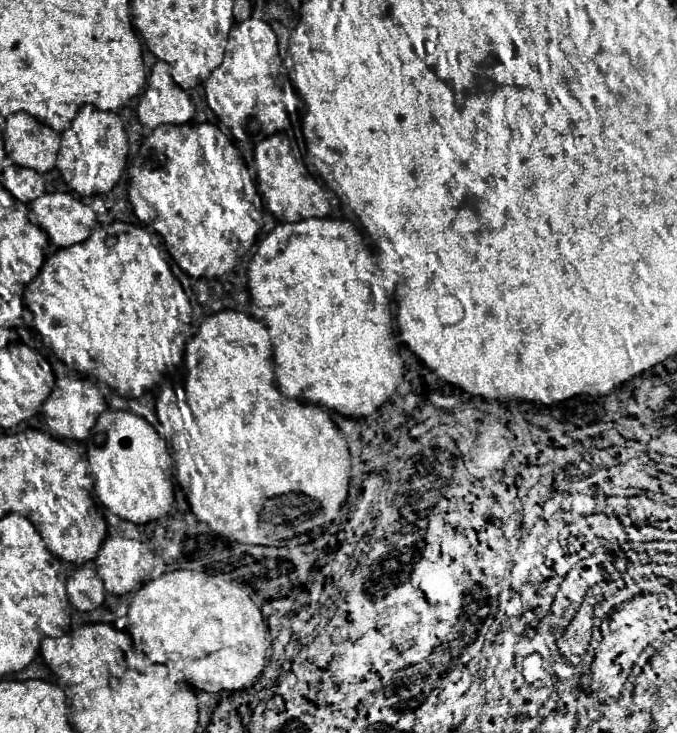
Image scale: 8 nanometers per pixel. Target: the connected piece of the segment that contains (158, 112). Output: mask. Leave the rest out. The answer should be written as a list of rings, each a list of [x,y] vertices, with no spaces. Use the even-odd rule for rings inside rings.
[[[159,62],[153,68],[149,88],[143,94],[137,114],[149,128],[159,124],[185,124],[193,118],[193,104],[185,90],[173,82],[165,62]]]

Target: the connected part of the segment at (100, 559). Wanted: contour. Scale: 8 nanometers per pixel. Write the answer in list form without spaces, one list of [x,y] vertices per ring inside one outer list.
[[[111,536],[97,552],[95,564],[105,590],[120,596],[137,590],[141,580],[153,570],[155,556],[137,540]]]

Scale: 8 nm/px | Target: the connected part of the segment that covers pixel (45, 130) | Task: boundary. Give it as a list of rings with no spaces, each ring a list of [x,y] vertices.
[[[13,114],[13,116],[7,118],[3,142],[5,142],[7,156],[17,166],[25,166],[25,168],[37,170],[37,174],[43,174],[43,172],[51,170],[53,164],[55,164],[57,150],[61,148],[61,134],[57,130],[53,130],[53,128],[37,122],[35,118],[29,118],[27,114]]]

